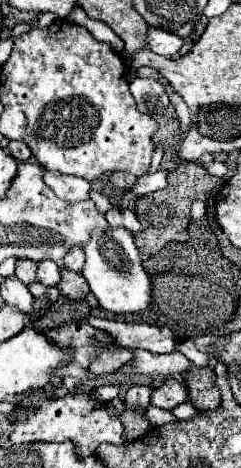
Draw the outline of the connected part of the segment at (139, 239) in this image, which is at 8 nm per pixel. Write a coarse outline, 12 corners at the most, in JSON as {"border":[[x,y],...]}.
{"border":[[169,160],[167,188],[133,208],[141,254],[189,240],[191,202],[223,184],[195,162]]}

